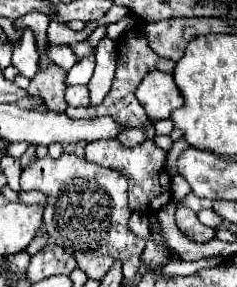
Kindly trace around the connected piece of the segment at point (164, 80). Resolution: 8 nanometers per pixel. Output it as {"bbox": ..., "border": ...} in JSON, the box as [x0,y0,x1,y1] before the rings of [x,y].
{"bbox":[136,70,184,120],"border":[[[158,70],[144,76],[142,84],[136,90],[136,98],[150,120],[170,118],[170,112],[184,104],[178,88],[174,86],[172,74]]]}

